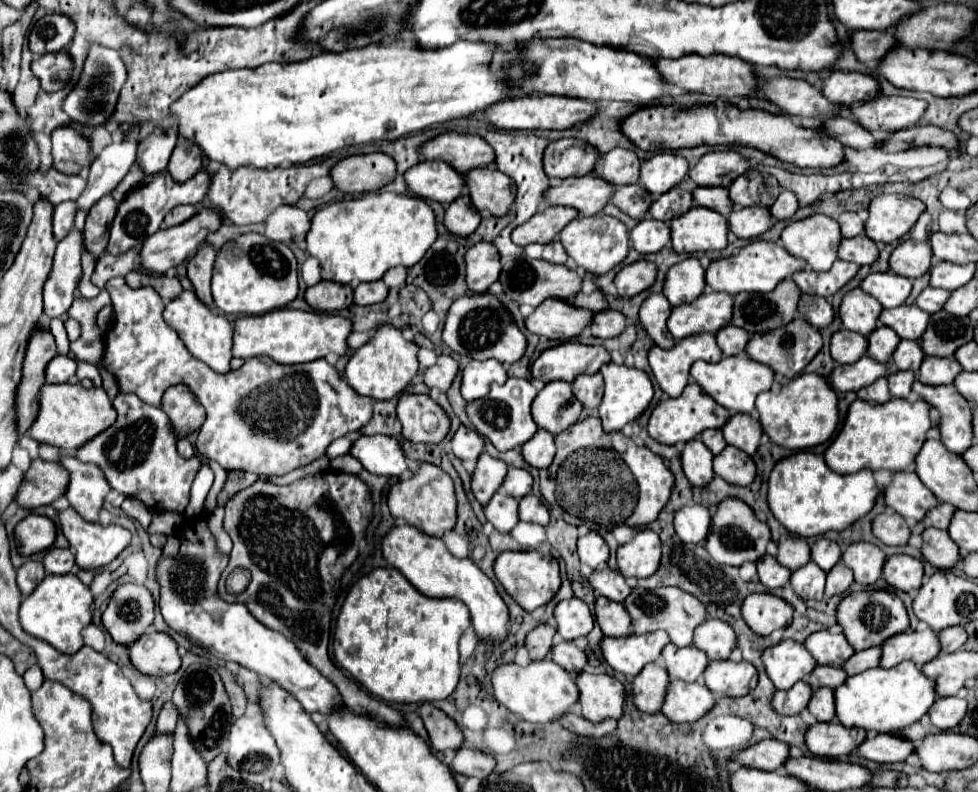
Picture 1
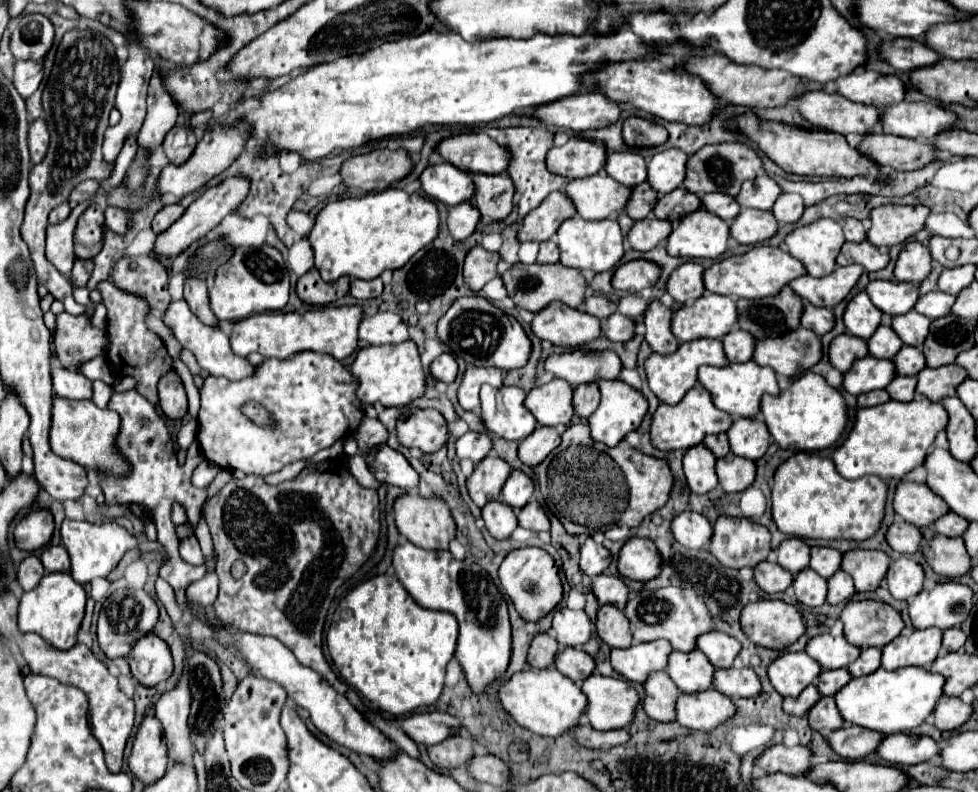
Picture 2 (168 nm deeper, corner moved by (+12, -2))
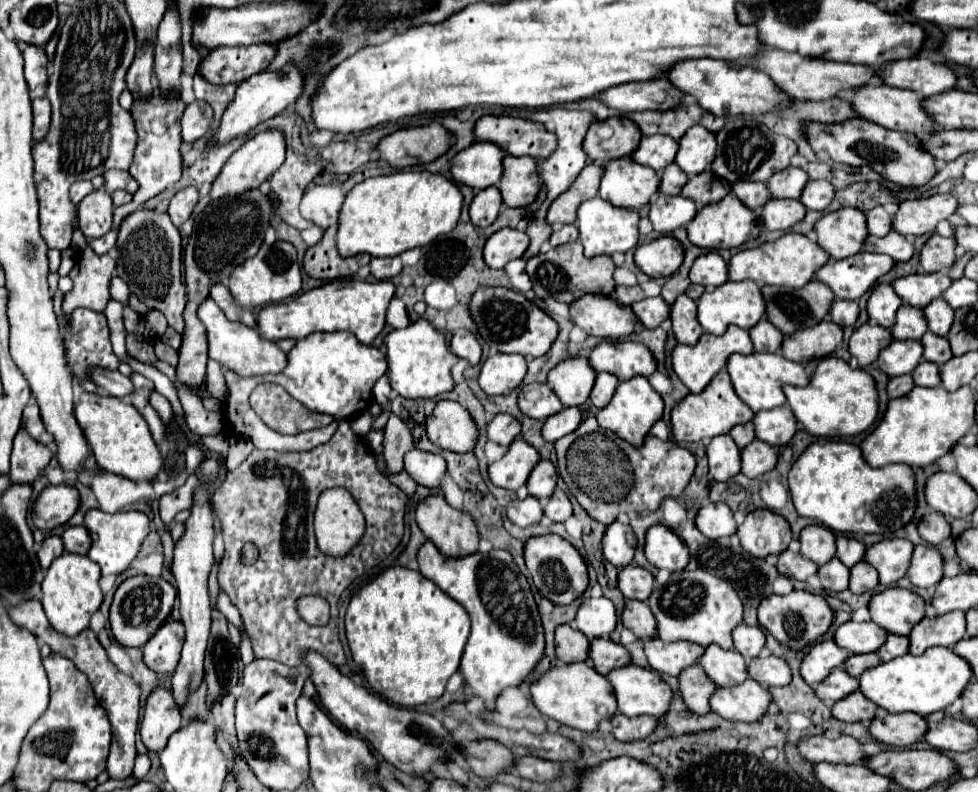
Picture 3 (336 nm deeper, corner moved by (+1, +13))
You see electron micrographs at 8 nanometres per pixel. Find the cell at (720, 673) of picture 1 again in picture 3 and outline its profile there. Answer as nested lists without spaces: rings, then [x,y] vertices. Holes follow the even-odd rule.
[[[769,655],[769,657],[755,657],[749,663],[749,677],[761,683],[765,689],[769,687],[785,687],[791,683],[791,667],[785,659]]]

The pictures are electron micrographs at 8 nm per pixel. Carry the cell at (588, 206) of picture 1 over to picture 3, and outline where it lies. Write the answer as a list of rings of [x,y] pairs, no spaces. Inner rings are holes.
[[[621,157],[605,165],[599,195],[617,207],[641,209],[657,193],[659,183],[661,177],[657,171]]]

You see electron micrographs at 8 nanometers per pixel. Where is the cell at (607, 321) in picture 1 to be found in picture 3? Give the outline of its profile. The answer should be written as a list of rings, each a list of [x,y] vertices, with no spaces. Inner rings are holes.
[[[649,297],[643,301],[633,303],[633,311],[639,317],[641,325],[647,329],[655,329],[659,327],[665,319],[669,319],[671,313],[671,305],[663,301],[663,297]]]

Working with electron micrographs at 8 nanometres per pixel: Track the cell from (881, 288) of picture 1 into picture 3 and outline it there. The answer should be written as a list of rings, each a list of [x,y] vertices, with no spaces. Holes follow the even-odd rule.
[[[937,271],[933,275],[927,273],[917,273],[909,277],[901,277],[893,281],[893,287],[897,289],[897,295],[913,307],[927,307],[933,299],[941,297],[953,279],[945,271]]]

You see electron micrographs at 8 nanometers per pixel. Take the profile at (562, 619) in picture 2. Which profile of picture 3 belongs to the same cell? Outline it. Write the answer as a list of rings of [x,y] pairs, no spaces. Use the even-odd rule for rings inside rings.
[[[605,597],[585,599],[577,611],[575,625],[589,641],[595,637],[609,637],[617,627],[617,611],[613,601]]]

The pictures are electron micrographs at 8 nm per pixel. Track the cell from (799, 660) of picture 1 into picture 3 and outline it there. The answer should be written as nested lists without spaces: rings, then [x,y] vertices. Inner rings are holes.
[[[821,641],[813,645],[807,653],[807,657],[801,663],[801,675],[809,685],[819,685],[835,667],[841,667],[845,659],[849,657],[849,651],[835,645],[835,641]]]

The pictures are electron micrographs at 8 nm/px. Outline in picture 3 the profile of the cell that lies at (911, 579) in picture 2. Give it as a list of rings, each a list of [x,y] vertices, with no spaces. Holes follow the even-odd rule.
[[[917,545],[909,567],[909,579],[913,585],[929,589],[943,579],[943,557],[931,545]]]

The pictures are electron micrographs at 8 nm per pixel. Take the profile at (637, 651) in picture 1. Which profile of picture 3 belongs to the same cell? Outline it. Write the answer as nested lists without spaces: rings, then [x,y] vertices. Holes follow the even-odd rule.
[[[661,639],[645,641],[645,655],[649,659],[649,665],[657,673],[667,673],[675,677],[683,669],[695,665],[703,653],[705,653],[705,647],[699,647],[687,641],[675,641],[675,643],[663,643]]]

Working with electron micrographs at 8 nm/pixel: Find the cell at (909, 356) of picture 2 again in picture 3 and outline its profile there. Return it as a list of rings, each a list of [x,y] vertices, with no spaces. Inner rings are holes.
[[[927,331],[921,341],[925,345],[925,359],[927,361],[943,365],[943,363],[947,363],[953,357],[949,341],[945,337],[939,337],[939,335],[933,335],[931,331]]]

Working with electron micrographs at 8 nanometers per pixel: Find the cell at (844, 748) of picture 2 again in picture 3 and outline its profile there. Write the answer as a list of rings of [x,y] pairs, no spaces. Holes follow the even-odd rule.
[[[879,711],[875,721],[871,721],[871,735],[885,743],[895,747],[909,747],[915,745],[925,733],[927,733],[927,719],[917,713],[899,713],[891,715],[887,711]]]

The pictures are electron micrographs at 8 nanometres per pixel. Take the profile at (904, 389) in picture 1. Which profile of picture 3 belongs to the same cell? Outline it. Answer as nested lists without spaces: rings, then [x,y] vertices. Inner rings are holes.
[[[921,361],[921,365],[917,365],[917,369],[913,371],[913,379],[915,379],[915,385],[919,387],[939,387],[941,385],[939,365]]]

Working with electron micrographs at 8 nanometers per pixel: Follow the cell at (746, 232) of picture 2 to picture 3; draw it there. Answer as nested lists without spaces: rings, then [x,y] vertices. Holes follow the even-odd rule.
[[[773,199],[765,209],[761,209],[761,219],[765,229],[789,229],[805,217],[807,209],[795,199]]]

